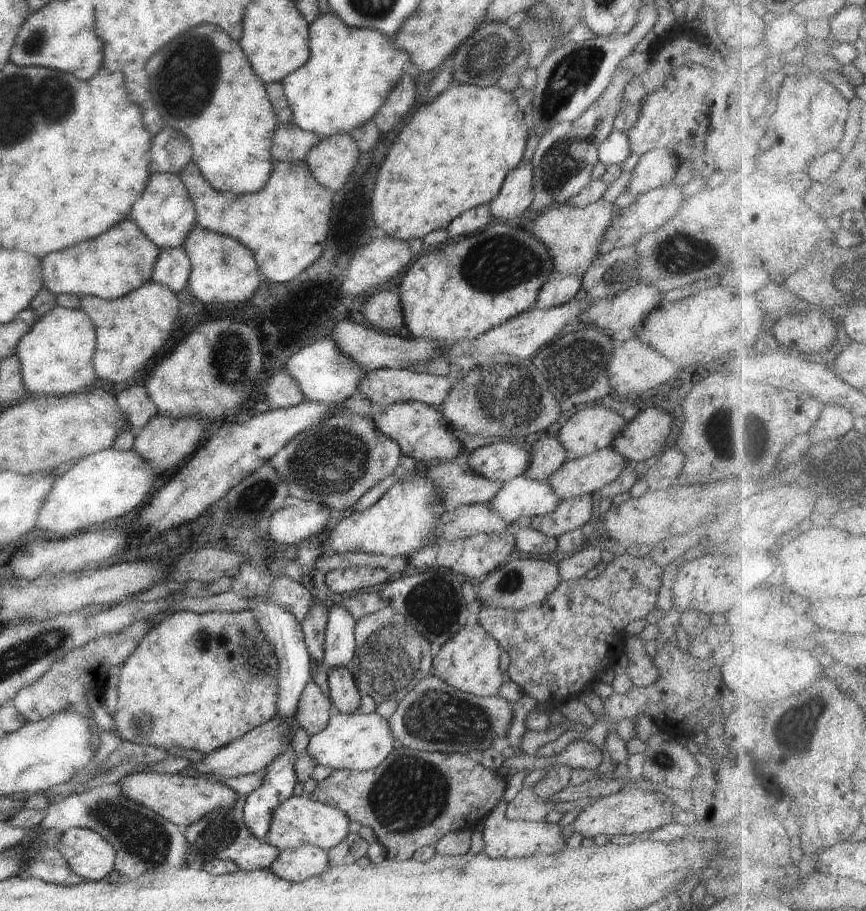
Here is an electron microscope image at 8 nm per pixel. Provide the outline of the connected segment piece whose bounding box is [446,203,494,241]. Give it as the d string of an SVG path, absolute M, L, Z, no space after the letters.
M486 203L463 212L456 217L456 220L452 220L446 229L450 240L453 241L483 231L493 220L491 206Z

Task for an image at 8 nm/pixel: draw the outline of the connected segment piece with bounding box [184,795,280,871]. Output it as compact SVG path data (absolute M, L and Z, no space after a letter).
M238 795L230 808L215 808L200 820L184 827L187 840L184 867L198 870L212 858L232 861L243 871L259 871L270 868L271 864L278 858L280 851L268 841L258 840L245 825L243 808L246 799L246 795Z

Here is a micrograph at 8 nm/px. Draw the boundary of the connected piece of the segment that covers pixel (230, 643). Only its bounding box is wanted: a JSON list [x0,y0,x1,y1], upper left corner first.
[113,609,278,755]

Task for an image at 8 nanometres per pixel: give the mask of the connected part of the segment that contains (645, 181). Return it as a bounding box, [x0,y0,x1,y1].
[626,150,680,196]

